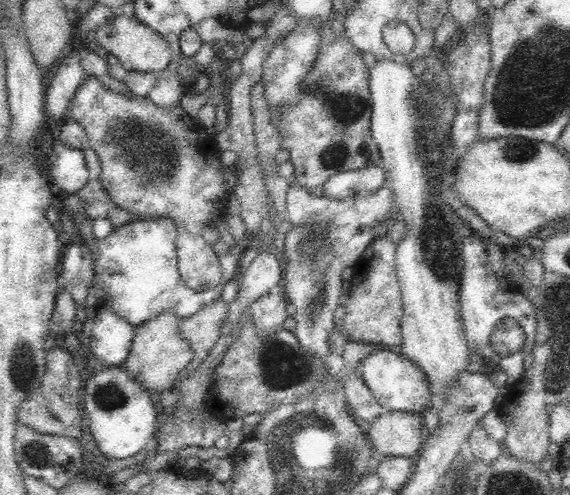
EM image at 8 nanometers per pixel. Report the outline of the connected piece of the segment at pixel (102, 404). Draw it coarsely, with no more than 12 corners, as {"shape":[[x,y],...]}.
{"shape":[[124,365],[95,369],[82,393],[99,452],[151,446],[160,408]]}

